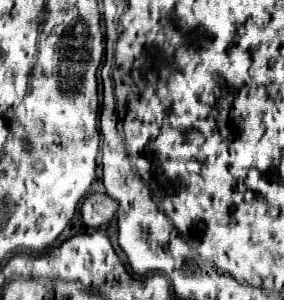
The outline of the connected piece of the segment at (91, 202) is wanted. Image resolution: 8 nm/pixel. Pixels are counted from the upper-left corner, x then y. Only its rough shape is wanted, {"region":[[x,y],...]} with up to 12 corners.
{"region":[[91,194],[81,206],[83,222],[99,228],[117,214],[107,194]]}

